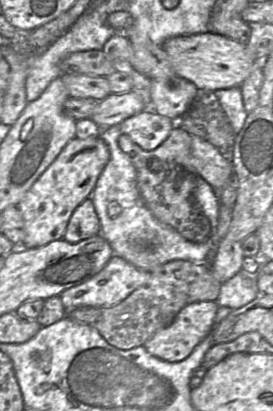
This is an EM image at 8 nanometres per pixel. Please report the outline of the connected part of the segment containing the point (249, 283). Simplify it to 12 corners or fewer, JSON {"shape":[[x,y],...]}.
{"shape":[[256,274],[221,283],[216,303],[237,309],[257,297]]}

